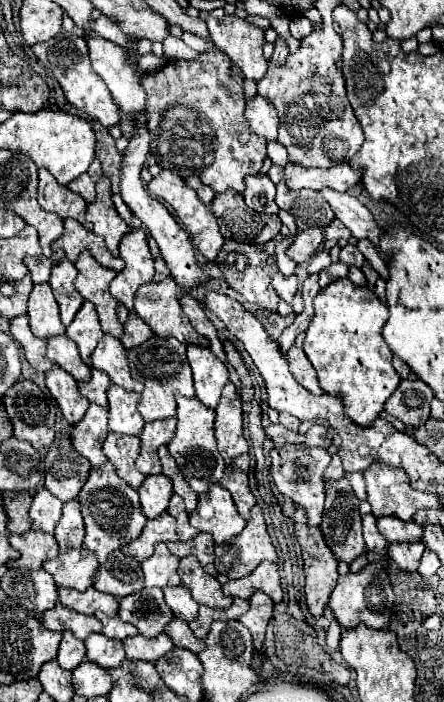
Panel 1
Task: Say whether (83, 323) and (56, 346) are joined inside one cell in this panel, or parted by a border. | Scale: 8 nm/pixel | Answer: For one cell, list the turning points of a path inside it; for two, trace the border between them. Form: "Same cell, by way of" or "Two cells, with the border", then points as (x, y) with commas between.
Two cells, with the border (65, 334), (78, 346), (82, 360), (88, 366), (91, 366)

